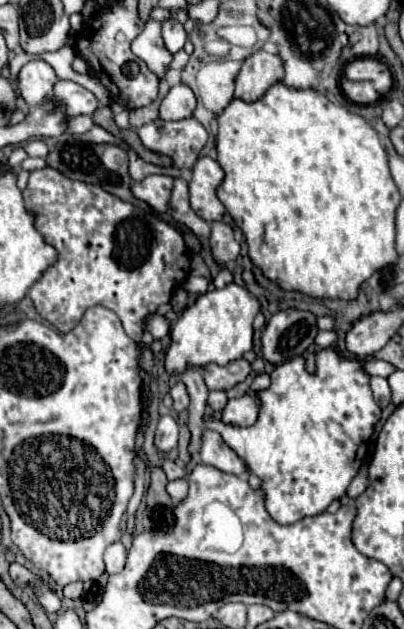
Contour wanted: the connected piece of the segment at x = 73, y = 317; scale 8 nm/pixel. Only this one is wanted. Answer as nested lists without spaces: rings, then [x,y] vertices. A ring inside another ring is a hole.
[[[52,167],[32,171],[28,187],[22,193],[26,207],[34,213],[34,227],[40,231],[44,241],[58,251],[56,261],[30,287],[30,297],[42,319],[46,319],[58,331],[68,333],[80,323],[88,307],[102,305],[120,317],[130,339],[140,341],[144,317],[156,313],[158,305],[170,303],[172,291],[190,273],[190,253],[182,235],[158,217],[142,213],[132,203],[126,203],[120,197],[104,191],[100,185],[68,179]]]

